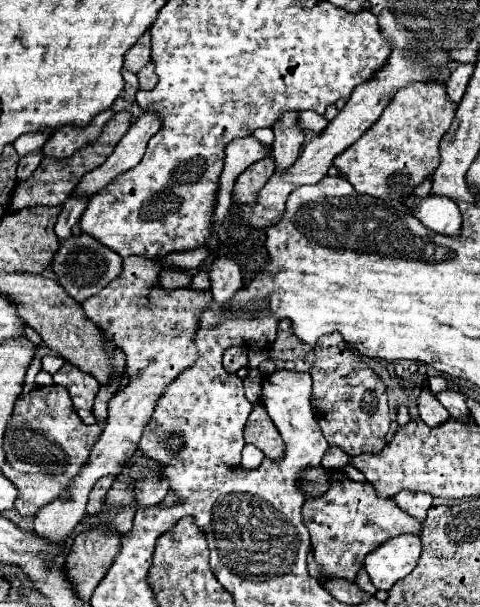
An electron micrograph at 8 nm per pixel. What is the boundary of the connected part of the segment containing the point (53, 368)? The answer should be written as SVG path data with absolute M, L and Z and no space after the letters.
M43 356L43 360L41 360L42 369L50 374L55 374L63 364L65 364L65 360L59 356Z

